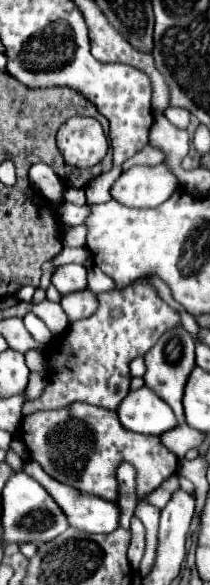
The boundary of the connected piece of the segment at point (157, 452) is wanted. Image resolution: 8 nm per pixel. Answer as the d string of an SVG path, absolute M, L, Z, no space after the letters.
M74 402L60 410L42 410L30 414L30 418L22 422L22 440L30 452L30 458L34 458L54 480L112 504L118 502L116 470L122 462L130 462L136 468L138 498L144 498L156 490L178 470L176 454L170 452L158 436L126 432L126 428L118 424L114 410L82 402Z

